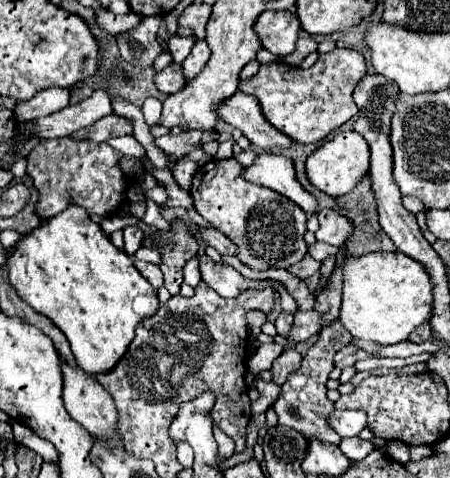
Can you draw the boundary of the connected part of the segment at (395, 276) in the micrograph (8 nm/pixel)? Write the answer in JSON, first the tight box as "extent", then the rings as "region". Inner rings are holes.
{"extent":[339,253,431,345],"region":[[[369,253],[345,257],[339,321],[357,339],[393,345],[407,341],[409,333],[431,317],[431,281],[421,263],[395,253]]]}

